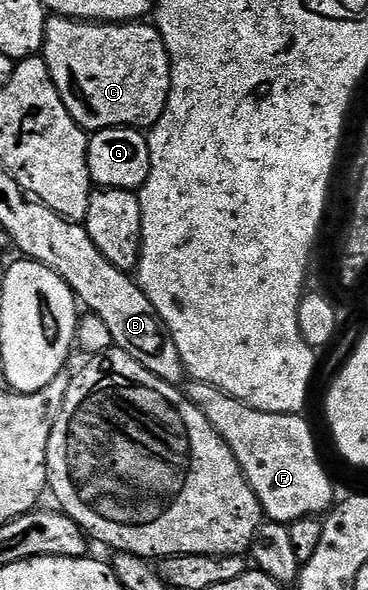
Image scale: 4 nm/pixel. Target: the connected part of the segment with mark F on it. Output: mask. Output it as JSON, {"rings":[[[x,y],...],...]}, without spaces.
{"rings":[[[189,379],[187,384],[189,402],[202,410],[202,418],[206,418],[206,422],[210,422],[216,433],[224,439],[226,446],[230,446],[268,520],[290,525],[298,518],[323,517],[333,507],[337,499],[336,492],[320,461],[312,428],[303,420],[303,415],[270,414],[254,410],[212,384],[194,379]]]}

